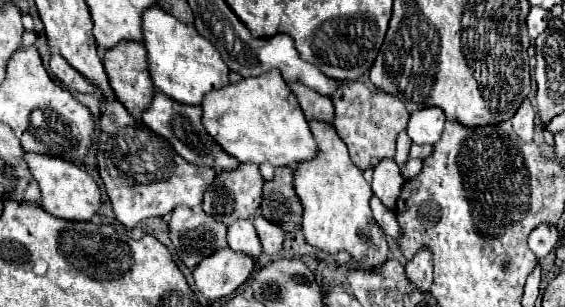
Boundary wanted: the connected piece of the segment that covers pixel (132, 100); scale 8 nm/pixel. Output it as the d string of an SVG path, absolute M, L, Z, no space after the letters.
M129 40L119 42L115 48L103 52L103 66L109 76L109 84L115 92L115 98L123 102L129 114L141 118L141 114L149 108L149 102L153 102L153 94L157 92L157 88L153 86L153 78L149 74L145 46L141 42L129 42Z

